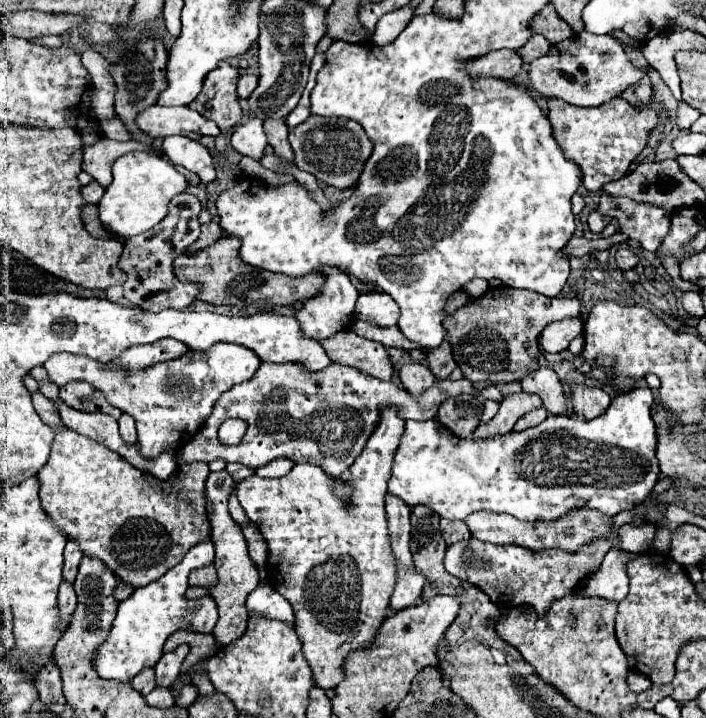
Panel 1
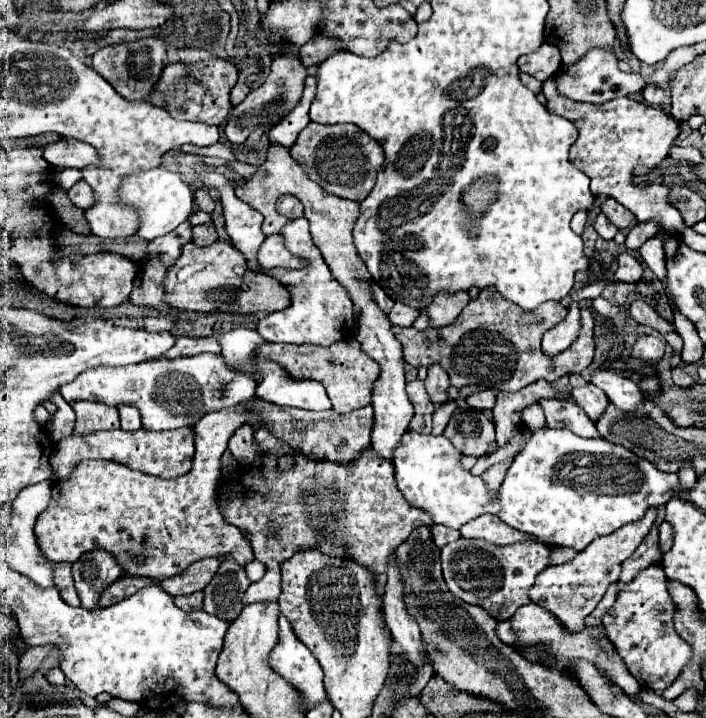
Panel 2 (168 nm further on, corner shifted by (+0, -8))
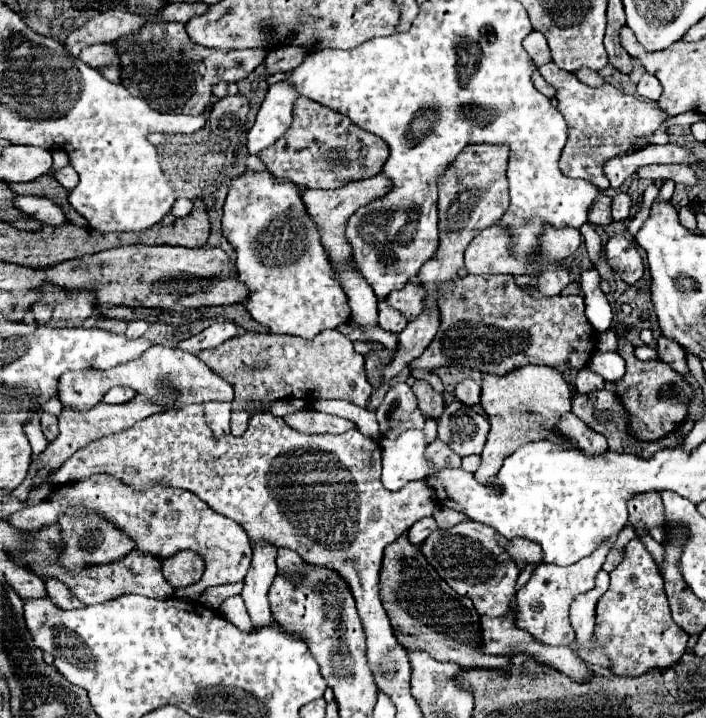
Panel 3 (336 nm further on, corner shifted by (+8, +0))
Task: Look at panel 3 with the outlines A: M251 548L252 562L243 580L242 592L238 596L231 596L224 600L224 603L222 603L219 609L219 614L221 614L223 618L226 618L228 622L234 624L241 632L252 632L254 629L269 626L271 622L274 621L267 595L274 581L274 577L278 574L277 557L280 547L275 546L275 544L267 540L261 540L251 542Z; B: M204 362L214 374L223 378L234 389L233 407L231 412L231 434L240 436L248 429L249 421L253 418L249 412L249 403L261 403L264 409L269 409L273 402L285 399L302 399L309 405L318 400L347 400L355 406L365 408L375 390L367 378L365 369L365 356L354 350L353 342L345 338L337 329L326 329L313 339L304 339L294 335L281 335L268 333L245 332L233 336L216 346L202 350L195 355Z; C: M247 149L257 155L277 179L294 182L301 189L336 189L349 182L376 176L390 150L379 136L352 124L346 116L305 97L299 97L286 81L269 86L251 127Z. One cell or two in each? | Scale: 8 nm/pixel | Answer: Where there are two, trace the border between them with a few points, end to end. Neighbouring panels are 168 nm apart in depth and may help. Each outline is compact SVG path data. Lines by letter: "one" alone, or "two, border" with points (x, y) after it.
A: two, border (238, 595), (243, 600), (247, 614), (255, 628)
B: one
C: two, border (298, 96), (293, 102), (290, 123), (285, 131), (257, 155)

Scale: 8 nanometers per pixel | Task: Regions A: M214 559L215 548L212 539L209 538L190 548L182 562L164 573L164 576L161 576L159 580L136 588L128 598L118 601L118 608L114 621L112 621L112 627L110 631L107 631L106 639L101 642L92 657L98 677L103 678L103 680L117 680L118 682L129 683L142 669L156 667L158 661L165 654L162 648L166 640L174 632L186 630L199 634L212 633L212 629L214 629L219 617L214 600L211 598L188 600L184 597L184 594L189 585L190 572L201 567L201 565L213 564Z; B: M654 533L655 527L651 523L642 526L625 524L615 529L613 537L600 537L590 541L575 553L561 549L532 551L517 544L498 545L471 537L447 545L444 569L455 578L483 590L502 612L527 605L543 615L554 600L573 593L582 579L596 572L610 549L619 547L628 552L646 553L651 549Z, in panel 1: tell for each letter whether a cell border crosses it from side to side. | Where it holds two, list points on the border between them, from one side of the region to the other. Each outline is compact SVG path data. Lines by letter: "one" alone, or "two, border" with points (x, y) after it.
A: one
B: one

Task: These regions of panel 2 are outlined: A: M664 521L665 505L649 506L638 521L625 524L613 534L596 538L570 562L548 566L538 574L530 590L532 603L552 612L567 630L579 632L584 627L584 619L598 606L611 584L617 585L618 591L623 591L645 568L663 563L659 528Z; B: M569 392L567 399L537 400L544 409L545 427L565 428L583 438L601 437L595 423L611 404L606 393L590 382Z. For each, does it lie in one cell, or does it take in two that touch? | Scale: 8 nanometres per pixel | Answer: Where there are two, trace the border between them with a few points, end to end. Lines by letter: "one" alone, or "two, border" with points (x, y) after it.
A: two, border (657, 507), (650, 529), (621, 564), (618, 571), (618, 579), (615, 583)
B: two, border (568, 398), (582, 410), (594, 423)

